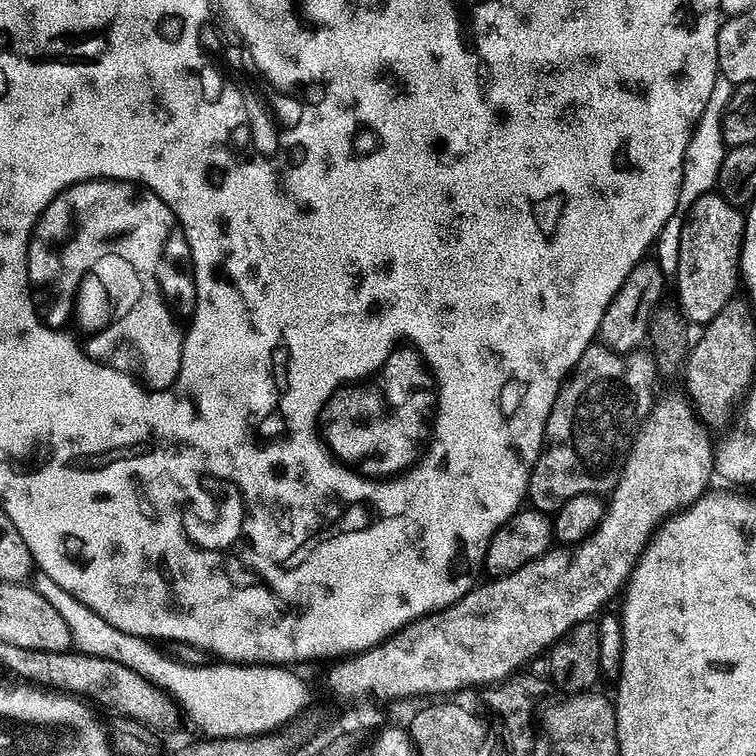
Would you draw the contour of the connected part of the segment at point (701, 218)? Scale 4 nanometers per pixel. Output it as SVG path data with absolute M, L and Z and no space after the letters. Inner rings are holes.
M715 191L707 192L705 196L691 201L692 209L686 212L684 216L684 225L682 226L682 246L678 246L678 270L674 277L676 283L676 296L680 299L678 304L678 311L687 320L689 325L703 326L708 324L716 315L718 310L722 310L722 306L726 306L726 302L730 302L737 295L736 284L738 288L738 281L740 280L740 251L744 245L744 218L745 213L741 209L736 208L730 202L726 202Z

